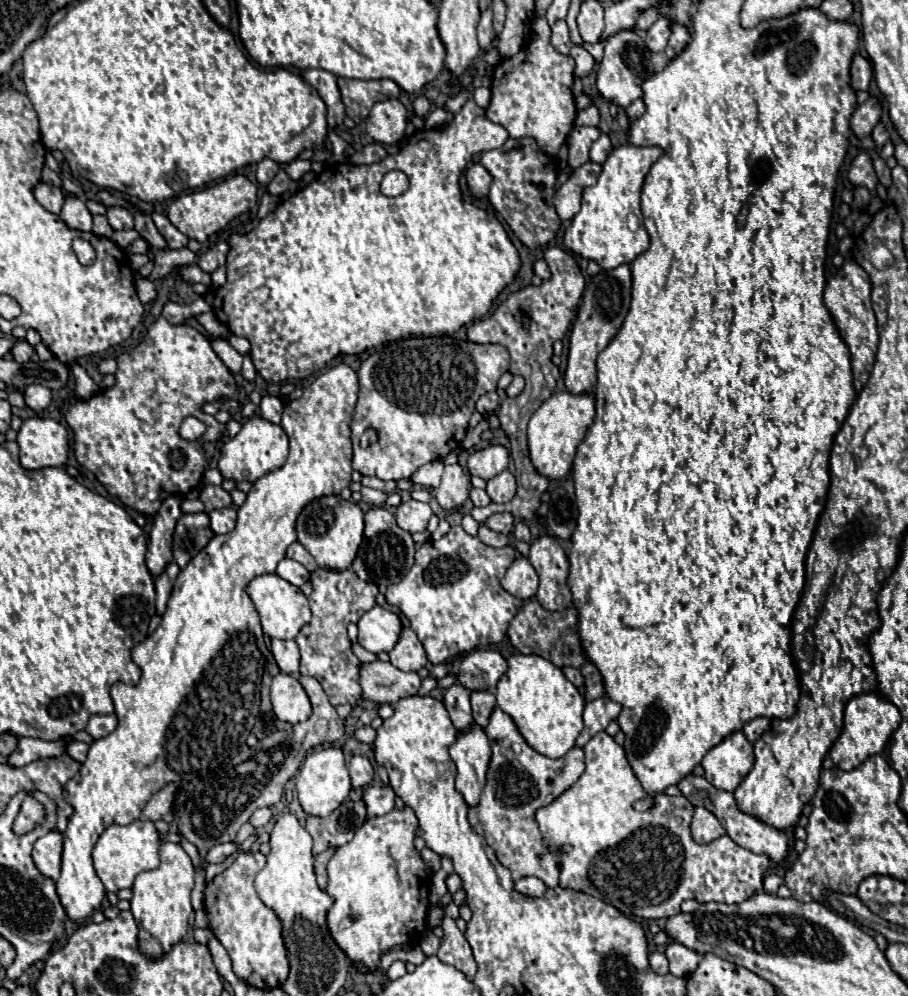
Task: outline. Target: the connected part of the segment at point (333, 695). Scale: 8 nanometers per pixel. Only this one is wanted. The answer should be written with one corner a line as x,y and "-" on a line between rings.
316,570
310,576
312,580
312,594
310,594
310,610
312,610
312,620
298,632
294,638
302,660
300,660
300,674
302,676
312,676
316,678
330,704
350,704
356,706
356,702
362,698
362,690
358,684
358,666
360,660
354,656
350,648
350,638
346,634
346,626
350,622
358,622
364,612
368,612
376,604
376,594
378,588
370,582
364,582
356,576
356,572
344,570
344,572
334,572
334,570

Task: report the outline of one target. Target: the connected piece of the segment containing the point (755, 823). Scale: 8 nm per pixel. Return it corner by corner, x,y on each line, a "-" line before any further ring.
692,774
692,776
686,776
678,786
680,786
682,794
684,794
694,806
704,806
704,808
708,808
708,810
720,820
720,824
726,828
728,836
730,836
738,846
748,848
748,850
752,850
754,854
766,854
766,856
768,856
774,864
778,864
778,866
784,866
784,864
786,864
786,858
788,858
788,852
790,852
788,836
786,836
784,832
780,832
780,830
764,824
762,820
740,812
738,806
736,806
736,802
734,802
734,794
732,794
732,792
718,790
718,788
714,788
706,778
694,776
694,774

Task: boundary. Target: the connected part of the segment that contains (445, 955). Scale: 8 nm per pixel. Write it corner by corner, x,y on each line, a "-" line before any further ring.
444,916
444,920
442,920
442,930
444,930
444,934
440,938
442,942
438,948
438,958
444,964
458,968
462,974
470,976
470,980
472,980
476,974
476,960
472,956
472,948
466,942
464,934
458,930
456,922
448,916

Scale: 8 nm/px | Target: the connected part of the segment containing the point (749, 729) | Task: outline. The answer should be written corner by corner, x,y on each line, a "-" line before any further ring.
756,718
756,720
748,722
742,732
746,734
746,738
748,738
750,742
756,742
764,732
770,730
770,724
772,724
772,720
768,720
768,718

